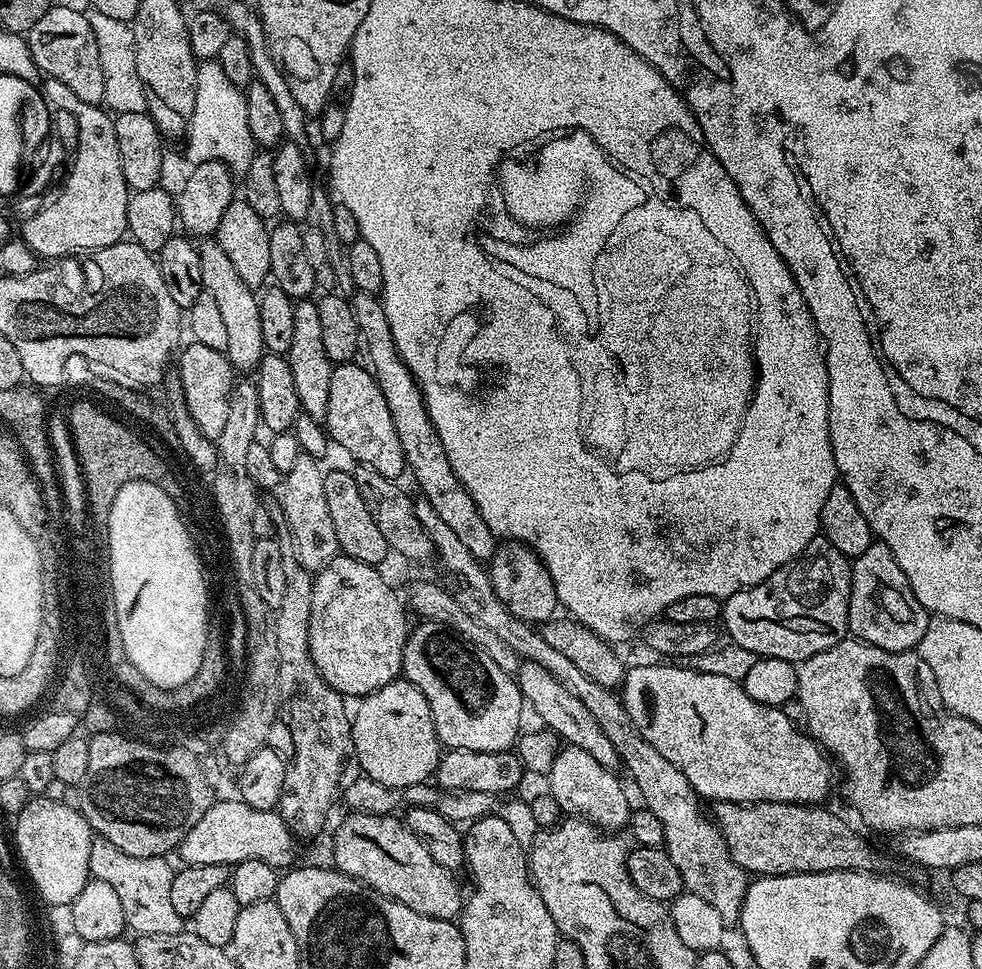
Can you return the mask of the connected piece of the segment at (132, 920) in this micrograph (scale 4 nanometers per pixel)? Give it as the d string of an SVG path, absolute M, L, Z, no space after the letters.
M95 837L91 844L88 871L93 879L109 883L117 891L131 931L136 931L140 936L169 936L182 932L186 922L171 905L171 883L176 872L168 862L160 856L135 858L134 855L119 850L112 842Z

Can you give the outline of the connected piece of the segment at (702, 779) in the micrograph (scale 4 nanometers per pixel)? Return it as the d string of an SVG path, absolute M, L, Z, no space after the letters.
M676 662L664 664L636 664L625 671L624 709L630 714L634 726L638 726L642 738L646 738L662 758L674 762L674 766L686 774L697 796L708 802L725 800L735 804L786 802L816 806L827 801L824 799L832 788L833 761L807 731L798 730L792 724L782 708L754 702L741 681L732 681L719 674L700 673Z

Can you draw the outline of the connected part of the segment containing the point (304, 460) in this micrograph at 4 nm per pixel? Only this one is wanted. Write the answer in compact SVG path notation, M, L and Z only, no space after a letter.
M301 454L293 468L283 473L281 496L278 497L278 503L286 514L286 522L290 522L290 534L294 534L299 561L313 574L326 567L340 552L338 534L334 534L334 522L330 522L330 509L326 507L325 469L320 466L319 459Z

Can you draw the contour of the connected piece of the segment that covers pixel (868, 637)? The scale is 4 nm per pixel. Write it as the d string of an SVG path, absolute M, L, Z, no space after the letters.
M874 542L862 550L862 554L851 561L852 589L850 590L850 606L848 607L848 631L855 639L873 644L882 650L891 652L911 652L922 642L922 634L926 634L929 612L914 598L914 590L910 590L910 582L906 582L906 574L902 574L902 566L894 562L894 554L888 544Z

